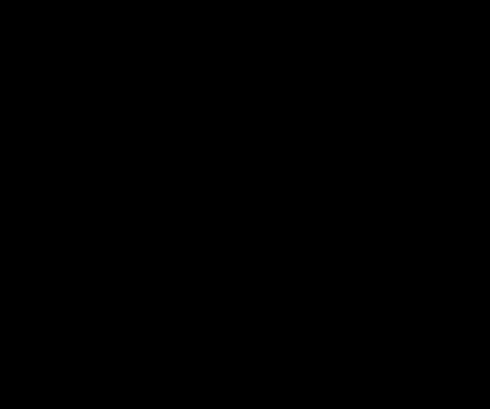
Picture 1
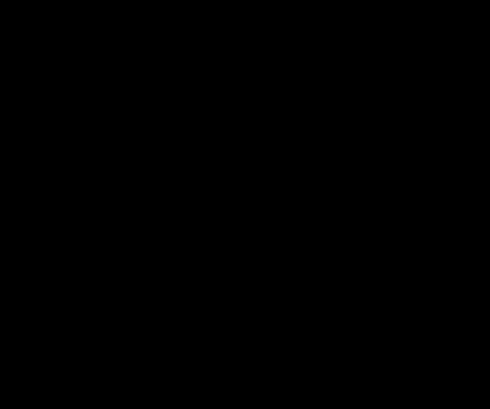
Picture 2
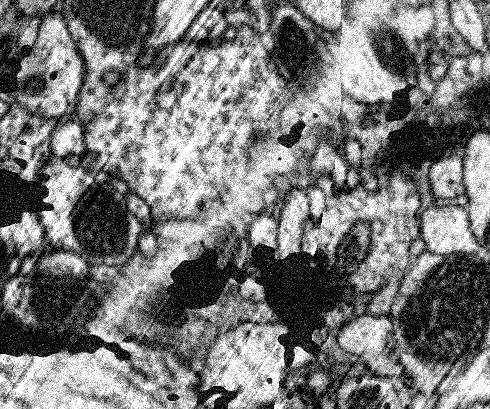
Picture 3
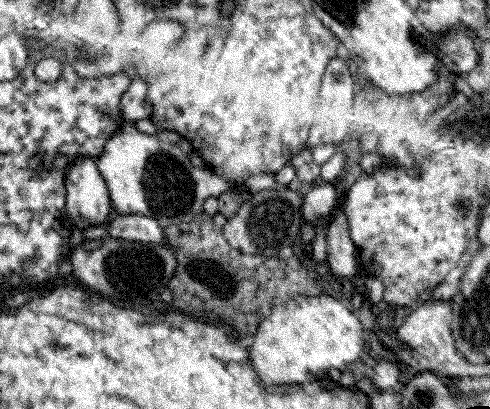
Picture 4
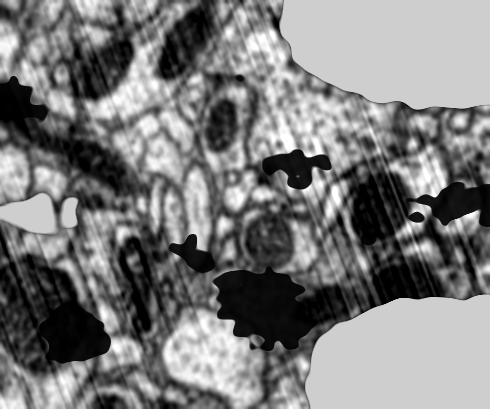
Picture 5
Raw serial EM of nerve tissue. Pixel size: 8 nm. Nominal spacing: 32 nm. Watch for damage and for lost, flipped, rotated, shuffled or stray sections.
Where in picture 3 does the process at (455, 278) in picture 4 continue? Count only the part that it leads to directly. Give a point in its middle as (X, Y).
(388, 294)

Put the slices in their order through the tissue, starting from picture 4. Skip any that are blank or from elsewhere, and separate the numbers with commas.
4, 3, 5

